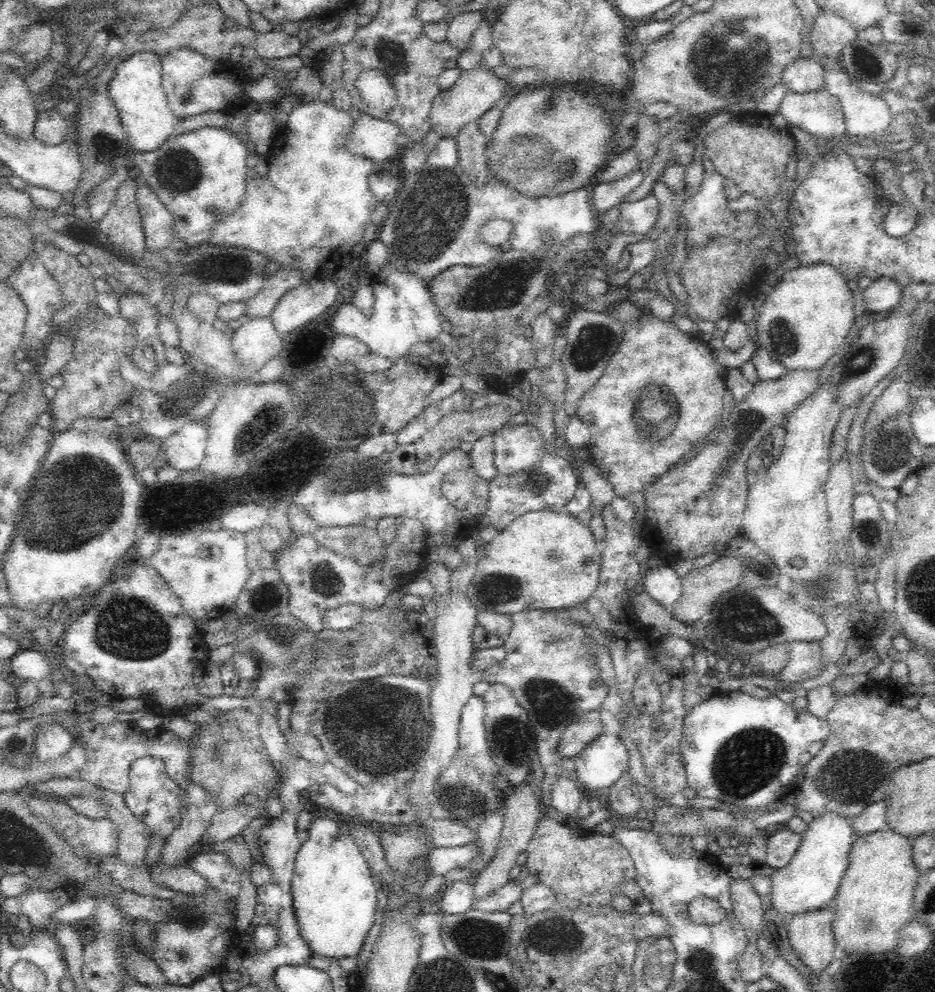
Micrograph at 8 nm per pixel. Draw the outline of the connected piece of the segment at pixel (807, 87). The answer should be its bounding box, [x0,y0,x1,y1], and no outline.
[782,54,824,94]

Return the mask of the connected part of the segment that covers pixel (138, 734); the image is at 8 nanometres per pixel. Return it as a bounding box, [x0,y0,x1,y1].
[80,718,192,794]

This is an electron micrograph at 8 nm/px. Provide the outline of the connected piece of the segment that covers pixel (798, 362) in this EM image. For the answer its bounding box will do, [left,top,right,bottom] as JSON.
[756,264,858,372]

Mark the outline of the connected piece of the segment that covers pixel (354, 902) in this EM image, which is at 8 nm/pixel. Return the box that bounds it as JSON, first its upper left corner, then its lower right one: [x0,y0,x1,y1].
[292,816,380,960]

